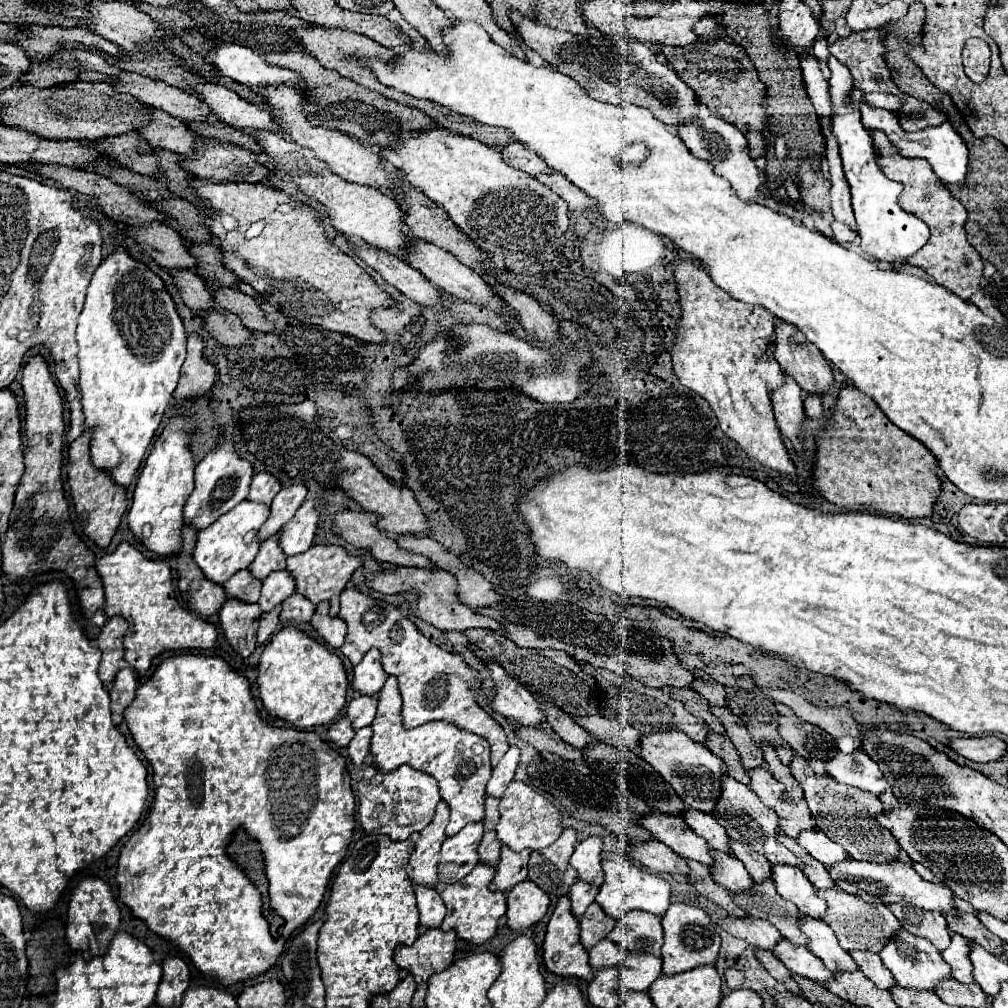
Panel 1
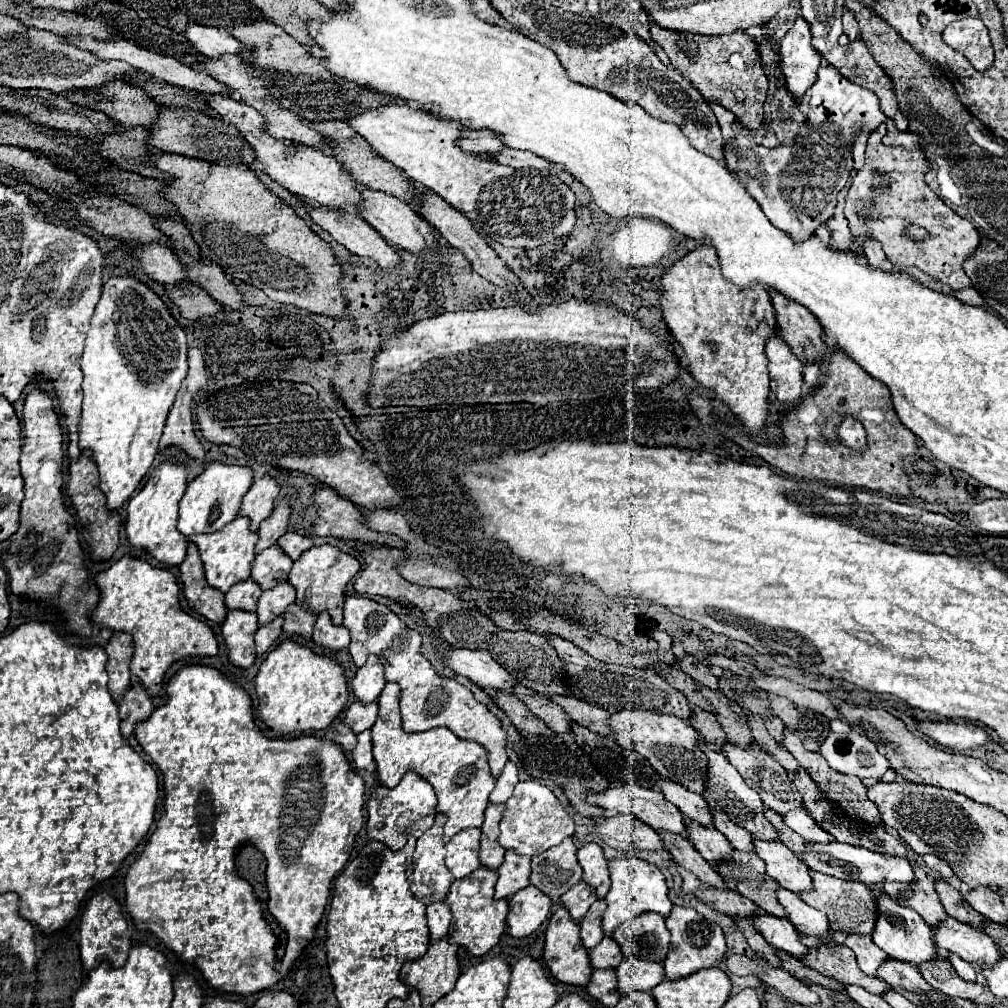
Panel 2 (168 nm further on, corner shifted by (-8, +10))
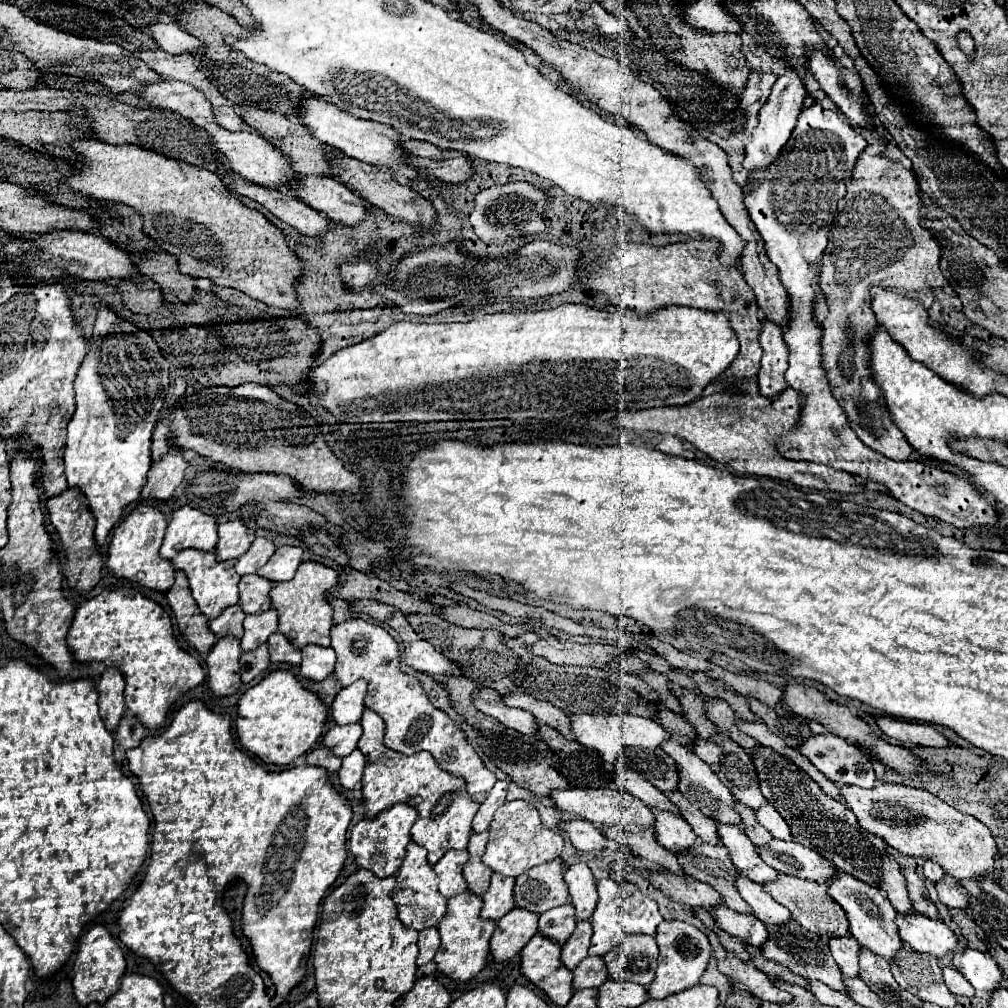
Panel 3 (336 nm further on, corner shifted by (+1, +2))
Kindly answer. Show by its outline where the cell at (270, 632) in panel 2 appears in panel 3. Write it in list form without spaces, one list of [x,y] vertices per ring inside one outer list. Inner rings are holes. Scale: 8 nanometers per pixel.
[[[262,644],[254,652],[244,652],[240,658],[240,678],[244,684],[252,682],[256,676],[260,676],[270,666],[268,660],[268,646]]]

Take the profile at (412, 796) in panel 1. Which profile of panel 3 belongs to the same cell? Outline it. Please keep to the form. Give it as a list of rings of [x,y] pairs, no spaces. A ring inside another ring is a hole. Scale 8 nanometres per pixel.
[[[394,804],[392,808],[378,814],[378,818],[374,820],[360,820],[350,832],[350,852],[354,854],[356,866],[374,872],[378,878],[392,876],[400,868],[406,856],[406,846],[410,842],[410,828],[416,816],[418,812],[408,804]]]

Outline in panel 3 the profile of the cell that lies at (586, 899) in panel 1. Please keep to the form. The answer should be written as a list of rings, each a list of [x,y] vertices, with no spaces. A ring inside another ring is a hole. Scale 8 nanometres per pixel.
[[[570,904],[558,906],[554,910],[548,910],[544,914],[540,914],[540,922],[538,922],[538,930],[542,936],[562,944],[576,928],[576,918],[574,918],[574,908],[570,908]]]

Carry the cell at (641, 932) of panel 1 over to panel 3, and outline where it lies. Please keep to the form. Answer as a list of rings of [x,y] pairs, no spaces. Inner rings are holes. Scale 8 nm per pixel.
[[[626,936],[618,948],[612,948],[606,956],[608,978],[616,982],[636,982],[648,986],[654,980],[658,960],[658,946],[654,936]]]

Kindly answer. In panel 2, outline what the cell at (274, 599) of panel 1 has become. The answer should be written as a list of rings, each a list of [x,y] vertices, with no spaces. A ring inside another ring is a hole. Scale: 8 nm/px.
[[[287,580],[279,582],[275,588],[267,590],[261,594],[259,604],[257,604],[257,616],[259,624],[271,622],[277,614],[283,614],[285,608],[295,600],[295,588],[287,584]]]

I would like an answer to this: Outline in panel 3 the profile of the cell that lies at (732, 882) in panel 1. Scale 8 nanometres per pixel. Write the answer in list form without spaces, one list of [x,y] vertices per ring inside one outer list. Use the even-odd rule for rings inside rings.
[[[650,808],[654,812],[654,834],[658,844],[662,844],[670,852],[680,852],[684,848],[694,846],[698,836],[694,836],[692,828],[684,818],[672,812],[662,812],[658,808]]]

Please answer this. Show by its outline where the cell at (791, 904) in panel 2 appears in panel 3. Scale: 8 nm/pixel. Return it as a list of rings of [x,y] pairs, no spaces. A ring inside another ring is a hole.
[[[738,876],[734,880],[736,890],[744,898],[744,902],[752,908],[752,914],[762,920],[764,924],[784,924],[790,920],[790,912],[778,904],[764,888],[762,884],[756,884],[748,880],[746,876]]]

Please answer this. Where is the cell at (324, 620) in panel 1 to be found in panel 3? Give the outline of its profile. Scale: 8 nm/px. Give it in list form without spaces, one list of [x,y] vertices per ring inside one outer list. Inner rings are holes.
[[[306,646],[302,648],[302,666],[300,674],[312,682],[322,682],[334,672],[336,654],[332,648],[322,646]]]

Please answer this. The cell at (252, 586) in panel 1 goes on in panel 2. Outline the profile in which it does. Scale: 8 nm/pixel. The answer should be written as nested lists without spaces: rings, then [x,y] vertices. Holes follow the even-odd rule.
[[[247,580],[243,584],[235,584],[235,588],[231,588],[225,594],[225,606],[231,608],[241,608],[241,610],[255,610],[257,608],[257,600],[261,596],[263,590],[259,590],[259,584],[255,584],[255,580]]]

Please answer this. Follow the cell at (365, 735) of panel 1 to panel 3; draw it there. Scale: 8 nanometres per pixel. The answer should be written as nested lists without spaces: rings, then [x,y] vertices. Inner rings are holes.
[[[354,750],[350,756],[342,758],[342,768],[338,772],[340,786],[346,790],[352,790],[356,786],[356,782],[360,782],[364,766],[366,766],[366,760],[360,750]]]

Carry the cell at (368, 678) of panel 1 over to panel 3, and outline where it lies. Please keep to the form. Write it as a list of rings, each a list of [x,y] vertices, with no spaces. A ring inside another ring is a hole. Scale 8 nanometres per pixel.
[[[358,680],[348,688],[342,688],[330,706],[330,718],[334,724],[354,724],[360,722],[364,712],[366,680]]]

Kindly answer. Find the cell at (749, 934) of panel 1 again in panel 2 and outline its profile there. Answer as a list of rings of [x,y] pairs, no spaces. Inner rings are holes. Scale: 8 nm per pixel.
[[[705,888],[697,892],[697,898],[703,900],[707,906],[731,916],[731,918],[753,918],[757,914],[761,914],[759,908],[755,908],[755,904],[751,904],[751,900],[747,900],[745,896],[741,896],[739,892],[733,890],[717,890],[717,888]]]

